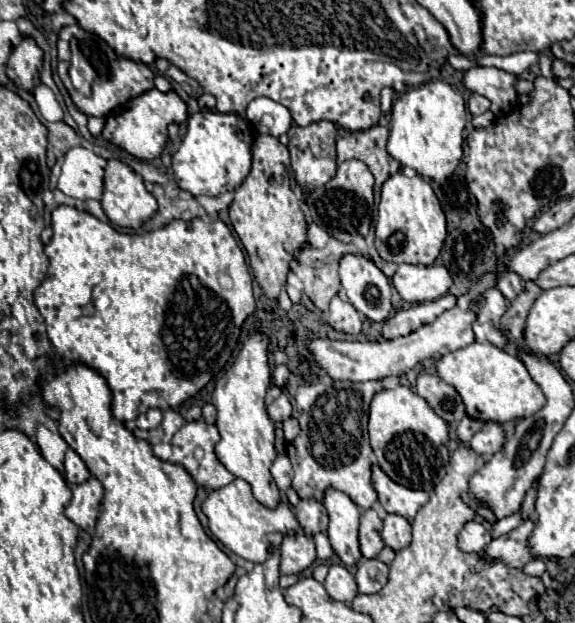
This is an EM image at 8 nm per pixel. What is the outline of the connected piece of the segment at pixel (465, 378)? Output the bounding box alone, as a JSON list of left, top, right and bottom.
[436,342,546,422]

